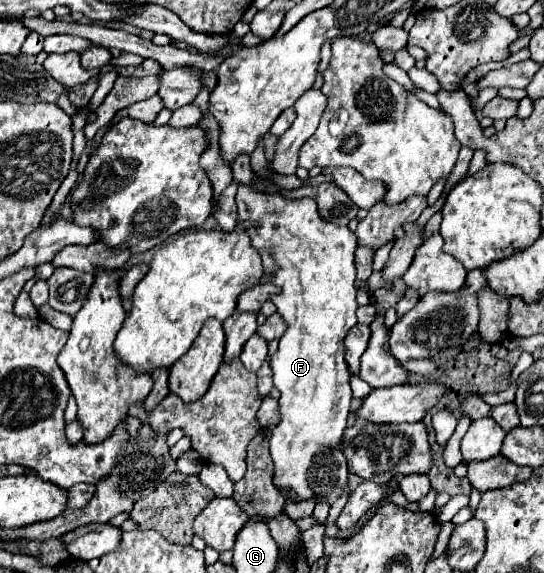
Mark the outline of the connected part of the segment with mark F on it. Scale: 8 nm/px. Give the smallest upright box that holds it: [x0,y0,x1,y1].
[235,168,357,504]

